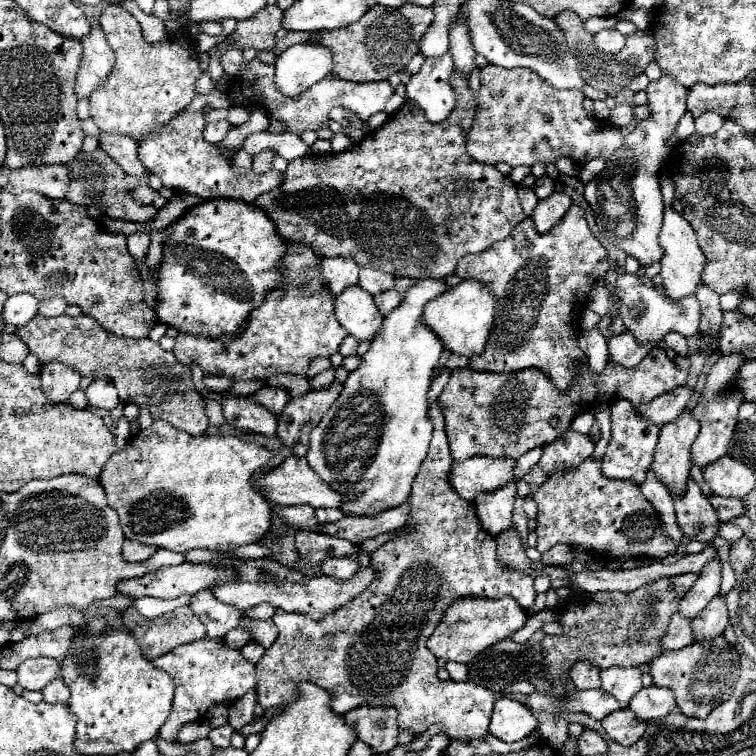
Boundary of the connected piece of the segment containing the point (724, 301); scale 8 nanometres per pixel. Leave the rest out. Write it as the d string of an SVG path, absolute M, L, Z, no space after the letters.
M731 290L731 292L723 294L723 296L721 296L721 302L719 302L721 312L735 310L735 308L739 306L739 302L741 302L741 300L743 300L743 292L741 292L741 290Z

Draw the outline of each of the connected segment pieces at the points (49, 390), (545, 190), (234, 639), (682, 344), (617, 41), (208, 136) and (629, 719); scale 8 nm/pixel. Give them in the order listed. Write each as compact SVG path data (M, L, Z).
M49 364L41 368L41 390L51 406L67 404L69 396L79 390L81 376L73 368L61 368L61 364Z
M543 176L543 178L539 178L539 180L535 182L533 192L535 192L539 198L547 198L547 196L551 196L551 194L555 192L555 182L553 182L549 176Z
M235 628L235 630L231 630L227 636L225 636L225 642L231 646L231 648L235 648L235 650L239 650L239 648L243 648L247 642L251 642L253 640L253 634L251 634L251 630L249 628Z
M669 332L669 334L665 336L665 344L667 344L667 348L675 350L675 352L681 354L681 356L687 356L687 354L689 354L685 336L677 336L677 332Z
M601 30L593 36L593 40L595 40L597 48L607 54L615 54L625 46L625 36L617 30Z
M221 120L221 122L217 122L215 126L205 126L203 138L205 138L207 142L211 142L211 144L217 144L217 142L221 142L221 140L227 136L229 128L231 128L231 124L229 124L227 120Z
M629 708L611 712L609 716L605 716L601 720L601 724L603 724L605 732L609 734L609 738L613 738L615 742L619 742L623 746L635 744L643 736L643 732L647 728L647 724L637 720Z

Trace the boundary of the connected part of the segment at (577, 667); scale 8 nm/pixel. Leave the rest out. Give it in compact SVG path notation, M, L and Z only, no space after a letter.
M589 660L575 662L569 670L569 676L571 676L571 680L577 688L597 688L597 686L601 686L599 668L595 664L591 664Z

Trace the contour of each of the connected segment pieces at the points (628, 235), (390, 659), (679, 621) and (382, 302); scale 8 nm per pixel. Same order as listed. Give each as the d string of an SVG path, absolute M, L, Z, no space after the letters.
M663 76L651 82L647 88L647 98L653 118L641 122L631 134L627 134L621 150L617 150L607 160L601 174L585 186L583 196L593 210L599 238L621 248L627 256L639 260L641 266L655 264L663 258L663 248L659 244L659 230L663 222L659 166L671 152L667 138L675 132L679 118L687 110L685 96L687 88L673 76Z
M437 402L429 408L429 420L433 422L433 438L429 446L429 456L413 482L413 490L409 496L409 520L407 526L411 530L397 532L391 540L387 540L373 556L371 566L375 570L375 580L357 594L351 602L347 602L337 612L329 614L325 620L315 622L305 614L291 614L283 610L275 610L273 622L279 630L279 636L271 648L265 650L263 658L255 664L257 672L257 700L267 710L273 706L285 706L297 700L299 684L313 682L319 688L327 690L331 696L331 708L337 714L345 714L357 706L391 706L397 710L399 730L409 730L413 738L423 736L431 726L439 726L441 734L451 740L479 740L487 736L487 726L493 712L495 694L473 684L473 682L441 682L437 678L437 658L431 652L423 652L429 636L435 626L441 622L445 610L453 600L477 596L477 598L503 598L511 596L525 610L533 608L535 588L533 578L523 572L505 572L497 564L495 554L495 538L489 536L477 520L475 502L463 500L449 484L451 472L451 452L445 436L445 422L441 416L441 408Z
M673 614L669 628L661 640L661 648L663 650L679 650L693 644L693 636L691 636L691 620L685 620L685 616Z
M387 290L387 292L375 296L375 304L377 304L377 308L379 308L379 312L381 312L383 316L387 316L387 314L389 314L393 308L397 308L401 302L403 302L403 294L397 292L397 290Z

